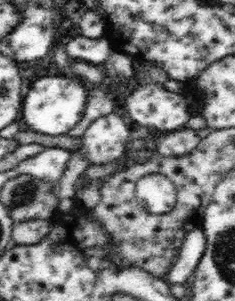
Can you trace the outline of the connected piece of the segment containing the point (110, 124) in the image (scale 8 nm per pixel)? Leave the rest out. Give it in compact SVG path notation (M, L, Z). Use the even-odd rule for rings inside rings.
M117 112L97 118L89 125L83 136L81 154L93 166L103 166L109 162L119 162L119 158L127 156L127 142L131 128L129 120L124 119Z

